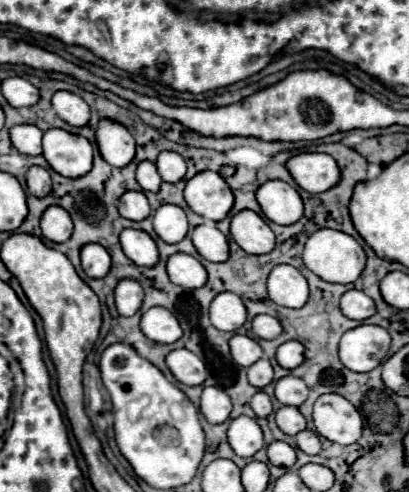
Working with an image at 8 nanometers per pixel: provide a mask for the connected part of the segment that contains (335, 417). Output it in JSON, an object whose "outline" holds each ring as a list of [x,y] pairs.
{"outline":[[[338,393],[320,395],[314,403],[316,431],[340,445],[352,445],[362,435],[362,417],[356,407]]]}

